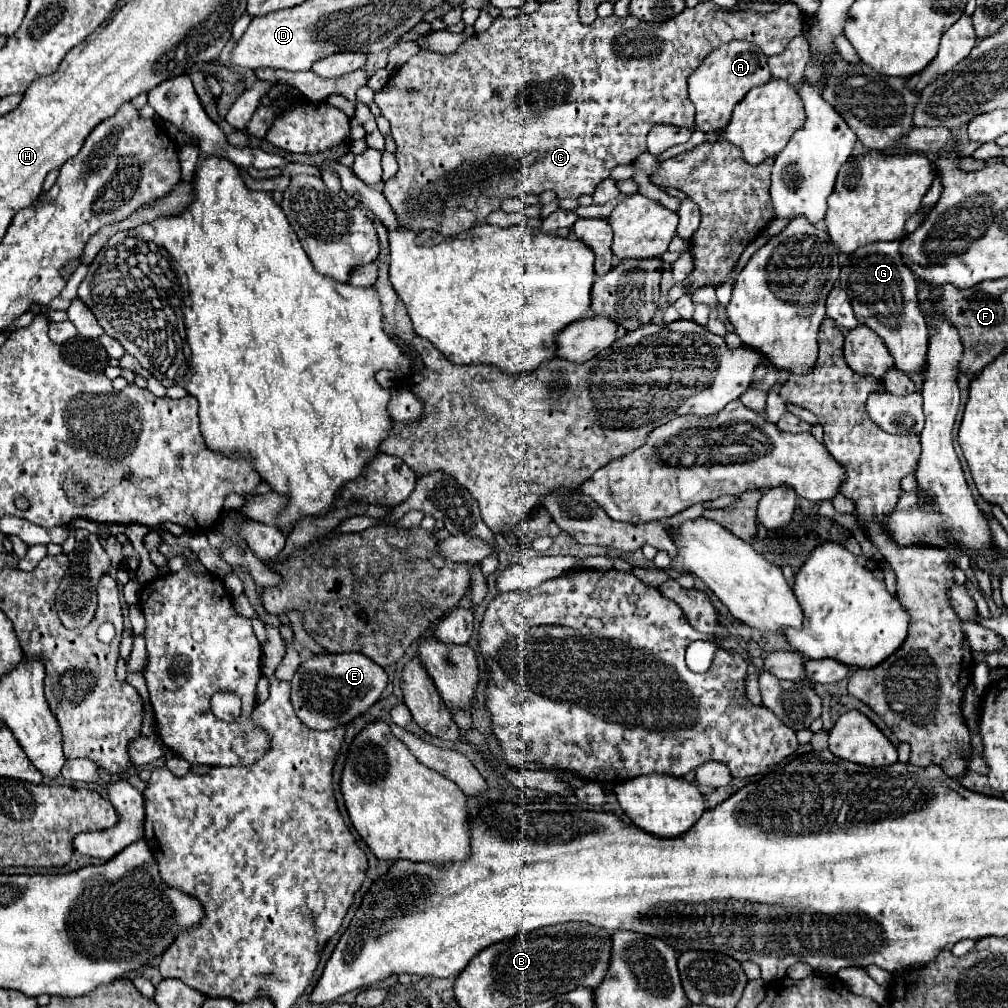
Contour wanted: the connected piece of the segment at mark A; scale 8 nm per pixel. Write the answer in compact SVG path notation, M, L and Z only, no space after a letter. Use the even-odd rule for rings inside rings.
M728 42L712 54L706 56L706 62L688 78L688 94L696 108L694 126L702 132L716 132L726 126L734 106L748 94L750 88L762 86L770 80L770 70L766 64L768 56L752 42Z

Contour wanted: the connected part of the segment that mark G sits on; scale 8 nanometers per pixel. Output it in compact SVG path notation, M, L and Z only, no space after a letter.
M874 242L850 256L842 256L840 288L848 294L856 320L884 340L896 366L902 372L920 374L926 364L928 332L916 296L916 274L904 264L900 242Z

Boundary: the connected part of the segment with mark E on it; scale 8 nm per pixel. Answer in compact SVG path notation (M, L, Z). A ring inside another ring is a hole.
M324 654L302 662L292 678L292 706L296 716L312 730L332 730L364 714L384 692L388 674L374 660L358 654Z

